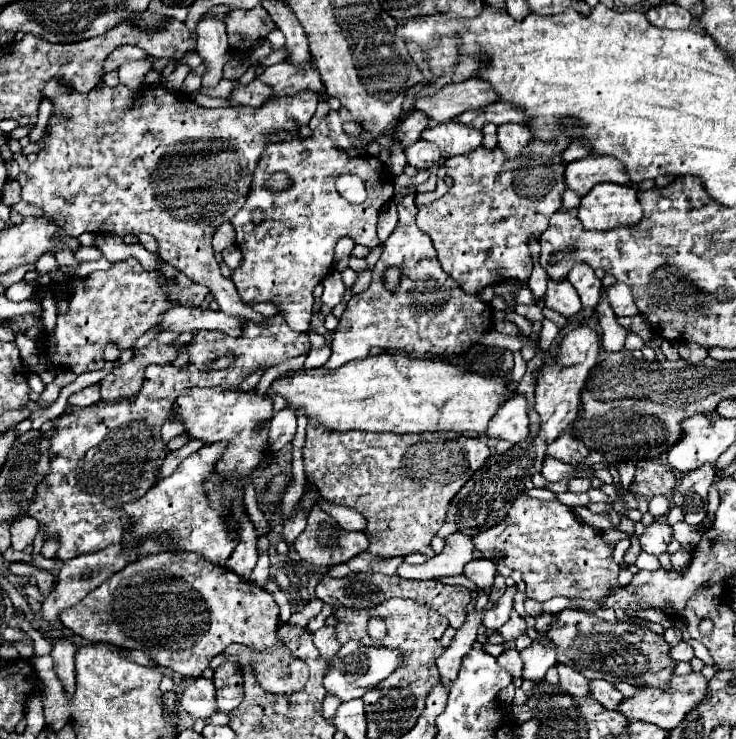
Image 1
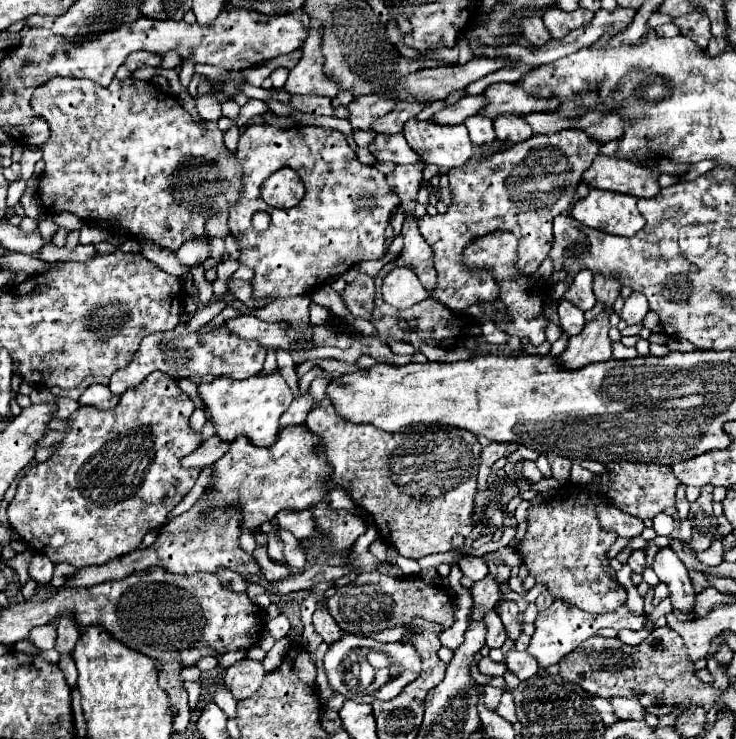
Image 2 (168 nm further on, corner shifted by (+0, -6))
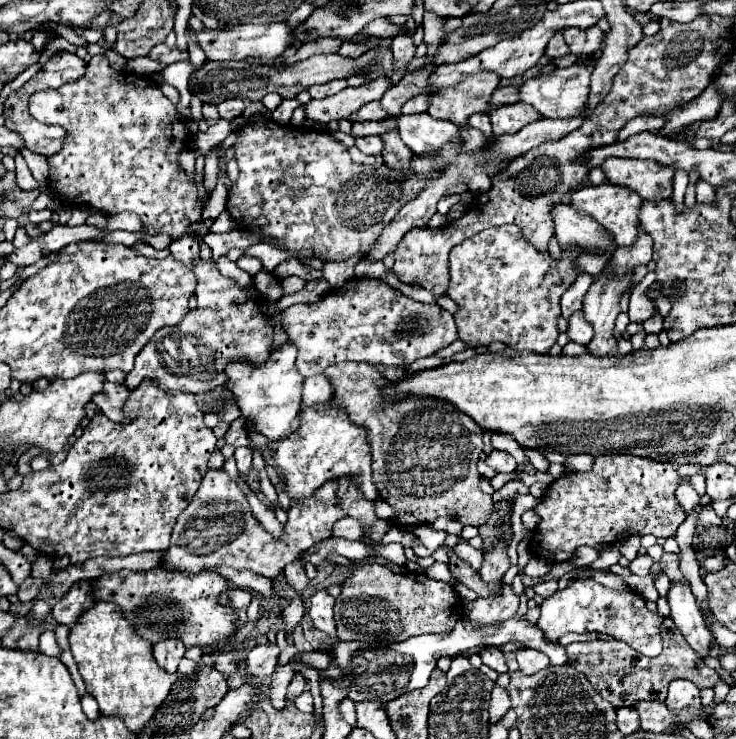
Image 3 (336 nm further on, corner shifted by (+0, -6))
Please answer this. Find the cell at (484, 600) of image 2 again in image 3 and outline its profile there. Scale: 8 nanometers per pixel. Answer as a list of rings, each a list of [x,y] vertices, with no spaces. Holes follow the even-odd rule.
[[[499,543],[489,553],[485,553],[483,567],[481,567],[479,575],[485,583],[495,583],[495,581],[503,579],[509,565],[511,563],[509,563],[509,557],[507,557],[507,547],[505,547],[505,543]]]

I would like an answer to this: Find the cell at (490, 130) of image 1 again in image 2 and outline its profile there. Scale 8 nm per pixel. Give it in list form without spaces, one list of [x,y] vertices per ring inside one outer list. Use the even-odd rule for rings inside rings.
[[[475,115],[475,117],[467,117],[463,121],[463,125],[469,129],[469,137],[475,145],[485,145],[491,143],[495,139],[495,131],[493,131],[493,119]]]

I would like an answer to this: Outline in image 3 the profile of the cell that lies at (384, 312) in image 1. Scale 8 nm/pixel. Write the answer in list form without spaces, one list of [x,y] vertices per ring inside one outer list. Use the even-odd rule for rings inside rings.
[[[387,131],[381,135],[383,141],[385,141],[385,149],[383,149],[383,161],[389,169],[397,169],[397,171],[403,171],[407,173],[411,169],[411,163],[413,163],[413,151],[409,151],[409,147],[401,141],[399,133],[397,131]]]

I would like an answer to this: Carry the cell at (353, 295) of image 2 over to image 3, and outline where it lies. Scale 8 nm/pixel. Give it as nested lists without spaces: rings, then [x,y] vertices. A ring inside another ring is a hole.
[[[351,279],[345,283],[349,287],[331,291],[325,299],[313,303],[313,305],[291,305],[289,309],[281,311],[279,317],[269,319],[273,329],[283,329],[287,333],[287,341],[297,347],[297,371],[301,377],[311,377],[321,373],[331,363],[339,361],[367,361],[367,363],[379,363],[379,365],[395,365],[403,367],[413,363],[415,359],[429,357],[435,351],[451,345],[457,339],[457,325],[449,311],[441,309],[439,305],[427,305],[417,303],[393,287],[389,287],[381,279]]]

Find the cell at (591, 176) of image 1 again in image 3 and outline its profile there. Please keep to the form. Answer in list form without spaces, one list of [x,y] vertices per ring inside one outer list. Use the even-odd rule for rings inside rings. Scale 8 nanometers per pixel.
[[[609,157],[601,169],[607,183],[629,187],[645,201],[663,201],[673,193],[673,169],[661,163]]]

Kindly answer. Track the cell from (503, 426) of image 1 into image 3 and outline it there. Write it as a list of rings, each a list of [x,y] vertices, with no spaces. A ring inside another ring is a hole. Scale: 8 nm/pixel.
[[[493,449],[493,451],[487,455],[485,463],[487,463],[491,469],[499,471],[499,473],[507,473],[507,471],[513,471],[513,469],[517,467],[515,459],[513,459],[507,451],[497,451],[497,449]]]

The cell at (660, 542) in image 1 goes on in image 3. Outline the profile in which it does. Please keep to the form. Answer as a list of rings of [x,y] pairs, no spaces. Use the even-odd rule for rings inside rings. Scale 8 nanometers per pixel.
[[[671,583],[667,595],[671,607],[671,619],[675,621],[677,629],[683,633],[687,643],[701,655],[707,657],[711,633],[703,621],[703,615],[695,603],[691,589],[683,583]]]

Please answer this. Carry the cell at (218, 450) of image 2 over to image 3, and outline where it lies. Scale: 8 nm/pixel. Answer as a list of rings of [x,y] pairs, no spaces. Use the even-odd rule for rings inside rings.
[[[235,419],[233,425],[229,425],[229,431],[225,433],[225,443],[233,445],[233,447],[247,447],[249,445],[249,437],[247,437],[247,429],[245,429],[245,419]]]

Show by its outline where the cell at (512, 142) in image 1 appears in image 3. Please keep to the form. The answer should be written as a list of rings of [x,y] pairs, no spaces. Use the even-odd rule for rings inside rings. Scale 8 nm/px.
[[[513,103],[513,105],[501,105],[497,109],[493,109],[489,113],[491,117],[491,125],[493,125],[493,133],[495,135],[505,135],[505,133],[517,133],[521,131],[525,125],[541,119],[541,115],[537,115],[537,111],[533,111],[533,107],[525,105],[525,103]]]

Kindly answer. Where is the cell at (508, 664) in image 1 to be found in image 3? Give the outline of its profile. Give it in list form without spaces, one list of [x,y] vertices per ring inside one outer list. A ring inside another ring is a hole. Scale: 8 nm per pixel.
[[[519,649],[517,663],[519,663],[521,673],[533,675],[533,673],[539,673],[541,669],[545,669],[549,665],[549,659],[545,653],[541,653],[537,649]]]

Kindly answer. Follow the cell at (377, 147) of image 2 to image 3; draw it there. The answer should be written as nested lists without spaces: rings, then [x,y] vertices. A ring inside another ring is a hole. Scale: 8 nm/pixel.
[[[371,135],[371,137],[359,137],[357,141],[355,141],[355,145],[357,145],[357,149],[361,151],[361,153],[365,153],[365,155],[377,155],[377,153],[381,153],[383,151],[383,139],[379,137],[379,135]]]

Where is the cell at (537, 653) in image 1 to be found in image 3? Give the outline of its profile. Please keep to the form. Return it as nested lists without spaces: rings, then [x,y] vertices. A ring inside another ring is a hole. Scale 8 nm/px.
[[[573,581],[569,587],[553,593],[549,599],[541,603],[541,617],[537,621],[537,627],[541,627],[549,643],[557,643],[569,631],[597,631],[611,635],[613,639],[625,641],[629,647],[647,657],[655,657],[661,653],[661,621],[663,617],[651,613],[645,607],[645,599],[631,589],[611,591],[595,581]]]

